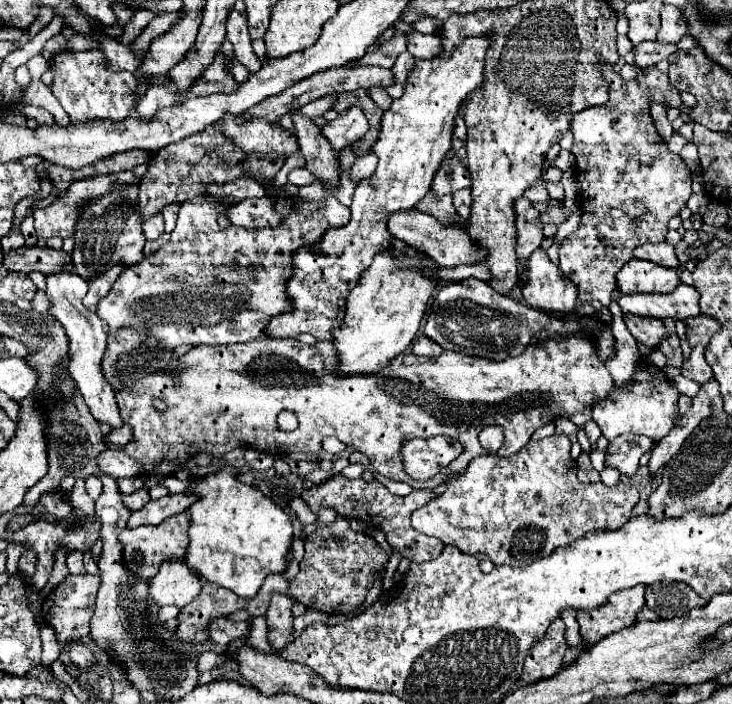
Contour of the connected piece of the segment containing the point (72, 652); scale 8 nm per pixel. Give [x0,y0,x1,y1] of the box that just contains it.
[69,644,97,668]

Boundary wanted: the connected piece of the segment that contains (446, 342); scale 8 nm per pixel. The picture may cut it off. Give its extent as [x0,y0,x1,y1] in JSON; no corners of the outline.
[423,278,579,360]

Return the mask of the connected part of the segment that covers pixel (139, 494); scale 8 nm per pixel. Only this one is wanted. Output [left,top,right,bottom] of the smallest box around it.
[123,488,149,510]

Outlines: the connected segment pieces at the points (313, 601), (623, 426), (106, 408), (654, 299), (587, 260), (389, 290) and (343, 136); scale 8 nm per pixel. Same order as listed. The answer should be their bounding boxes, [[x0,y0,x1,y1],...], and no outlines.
[[289,516,389,614],[593,362,679,440],[45,272,123,428],[619,284,699,320],[559,56,691,306],[333,250,437,376],[321,106,369,152]]

